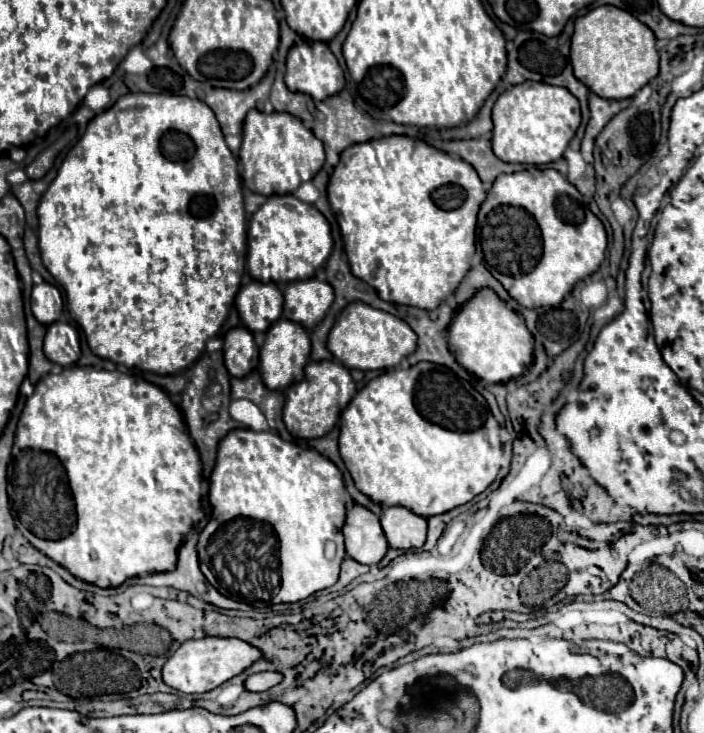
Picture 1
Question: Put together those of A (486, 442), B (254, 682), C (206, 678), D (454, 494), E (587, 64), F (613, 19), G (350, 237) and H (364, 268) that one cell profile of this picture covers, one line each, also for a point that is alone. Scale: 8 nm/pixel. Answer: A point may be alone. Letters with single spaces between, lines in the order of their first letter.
A D
B
C
E F
G H

